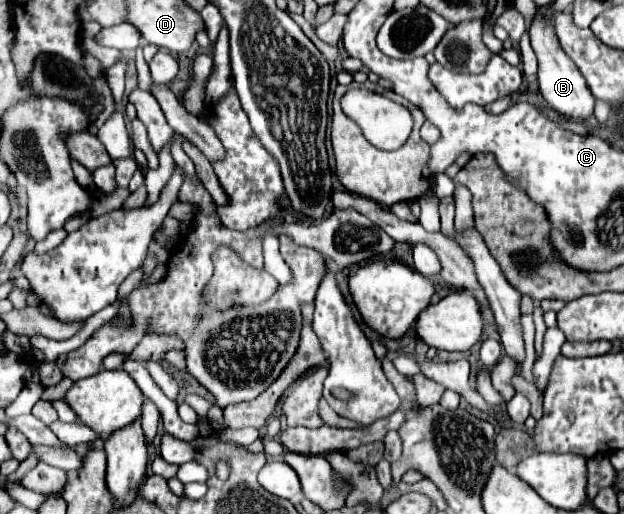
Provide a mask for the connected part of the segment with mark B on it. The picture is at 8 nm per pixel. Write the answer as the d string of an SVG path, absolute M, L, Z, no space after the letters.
M536 16L530 26L530 40L532 40L532 48L538 56L538 84L540 84L540 94L546 100L546 104L550 108L554 108L558 114L564 114L570 118L580 118L580 120L590 118L594 114L596 98L592 96L590 88L586 86L586 80L580 74L580 70L564 54L558 40L554 38L554 26L550 22L546 22L544 18Z

